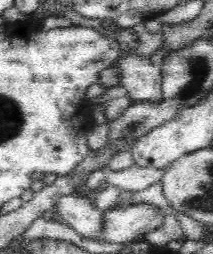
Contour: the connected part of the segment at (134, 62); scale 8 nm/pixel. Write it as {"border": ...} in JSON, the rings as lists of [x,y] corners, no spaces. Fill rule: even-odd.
{"border":[[[129,50],[127,56],[120,56],[111,67],[119,71],[119,86],[127,89],[132,103],[149,102],[155,106],[161,102],[161,69],[151,63],[150,58],[139,58],[136,50]]]}

